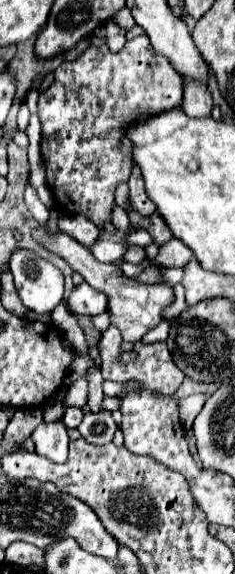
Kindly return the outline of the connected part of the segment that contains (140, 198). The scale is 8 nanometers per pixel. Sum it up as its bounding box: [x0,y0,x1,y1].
[128,167,156,217]

